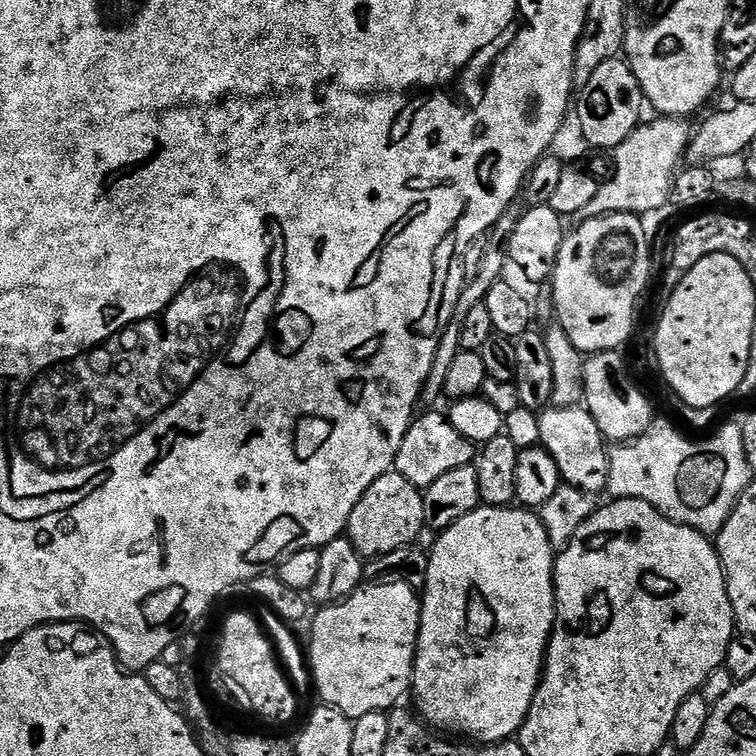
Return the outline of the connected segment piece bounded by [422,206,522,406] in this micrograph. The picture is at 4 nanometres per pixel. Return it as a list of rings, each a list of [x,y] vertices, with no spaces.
[[[513,206],[508,208],[502,214],[502,218],[498,218],[498,222],[492,227],[492,231],[488,233],[486,237],[486,243],[484,245],[484,253],[482,254],[482,263],[478,268],[478,276],[470,280],[460,292],[458,302],[455,304],[454,314],[451,315],[450,322],[447,324],[447,328],[442,334],[442,338],[438,342],[438,350],[434,354],[434,366],[430,366],[430,374],[426,378],[424,387],[422,389],[423,403],[428,406],[438,398],[444,396],[444,387],[446,386],[446,374],[450,370],[450,365],[454,362],[454,358],[460,351],[459,331],[462,328],[463,321],[467,317],[467,312],[471,307],[483,303],[486,294],[489,293],[492,285],[496,284],[501,279],[504,273],[504,264],[506,265],[506,249],[508,247],[508,240],[514,234],[514,226],[518,226],[520,217],[522,215],[521,209]]]

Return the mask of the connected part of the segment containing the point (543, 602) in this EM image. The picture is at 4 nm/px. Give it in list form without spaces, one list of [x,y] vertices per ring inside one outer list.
[[[481,506],[470,514],[466,514],[466,518],[458,518],[458,522],[454,522],[437,535],[434,550],[428,557],[426,586],[422,589],[420,606],[420,633],[416,643],[416,661],[412,671],[412,687],[410,689],[411,699],[416,699],[417,709],[415,708],[415,711],[433,729],[445,728],[448,732],[457,732],[460,735],[457,737],[467,738],[469,741],[479,742],[481,745],[502,744],[506,740],[513,739],[519,733],[520,727],[524,725],[524,719],[528,717],[528,711],[534,702],[534,694],[540,685],[540,675],[544,673],[544,656],[548,653],[548,639],[552,637],[552,627],[555,621],[554,549],[546,534],[546,526],[540,521],[539,515],[523,506],[507,508]]]

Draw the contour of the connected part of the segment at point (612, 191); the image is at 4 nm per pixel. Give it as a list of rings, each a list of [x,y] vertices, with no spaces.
[[[655,118],[641,123],[630,138],[614,149],[616,169],[612,177],[601,183],[597,196],[582,210],[578,210],[577,221],[598,218],[615,212],[656,212],[668,208],[672,199],[672,182],[685,159],[688,145],[692,142],[693,129],[684,118]]]

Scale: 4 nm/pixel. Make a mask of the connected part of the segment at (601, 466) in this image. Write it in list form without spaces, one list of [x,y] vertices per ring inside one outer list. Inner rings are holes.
[[[549,406],[539,413],[539,418],[539,447],[545,448],[550,454],[550,458],[554,458],[560,471],[561,481],[583,492],[603,493],[608,487],[610,478],[610,462],[608,461],[610,448],[602,430],[598,430],[598,422],[594,422],[587,407],[558,408]]]

